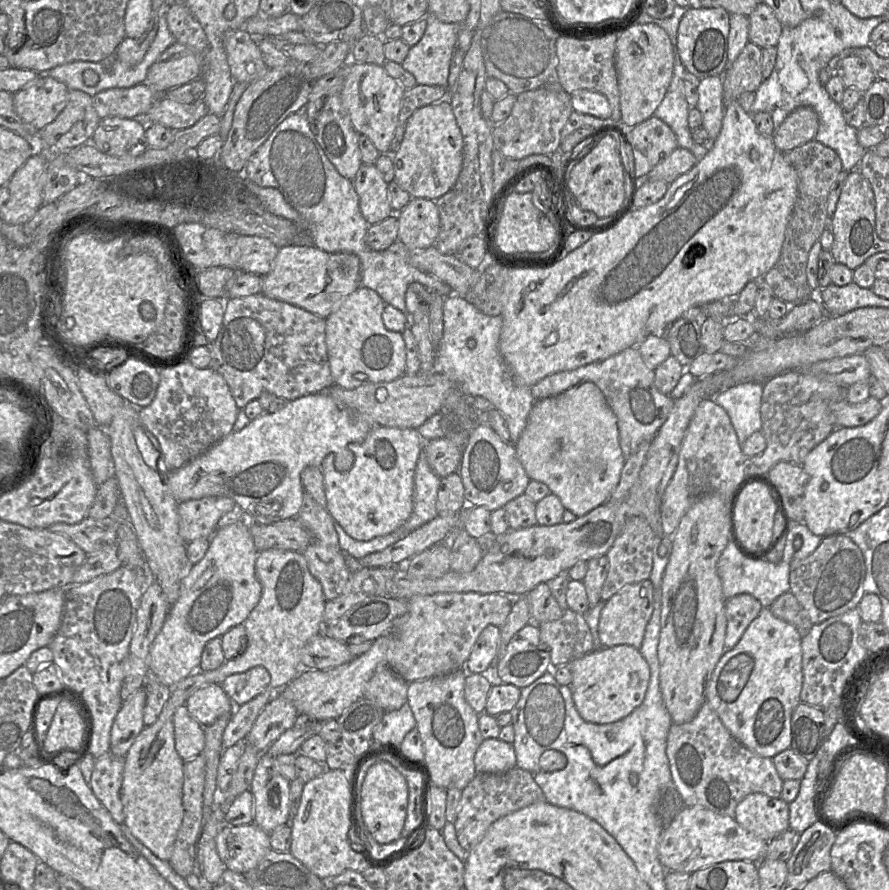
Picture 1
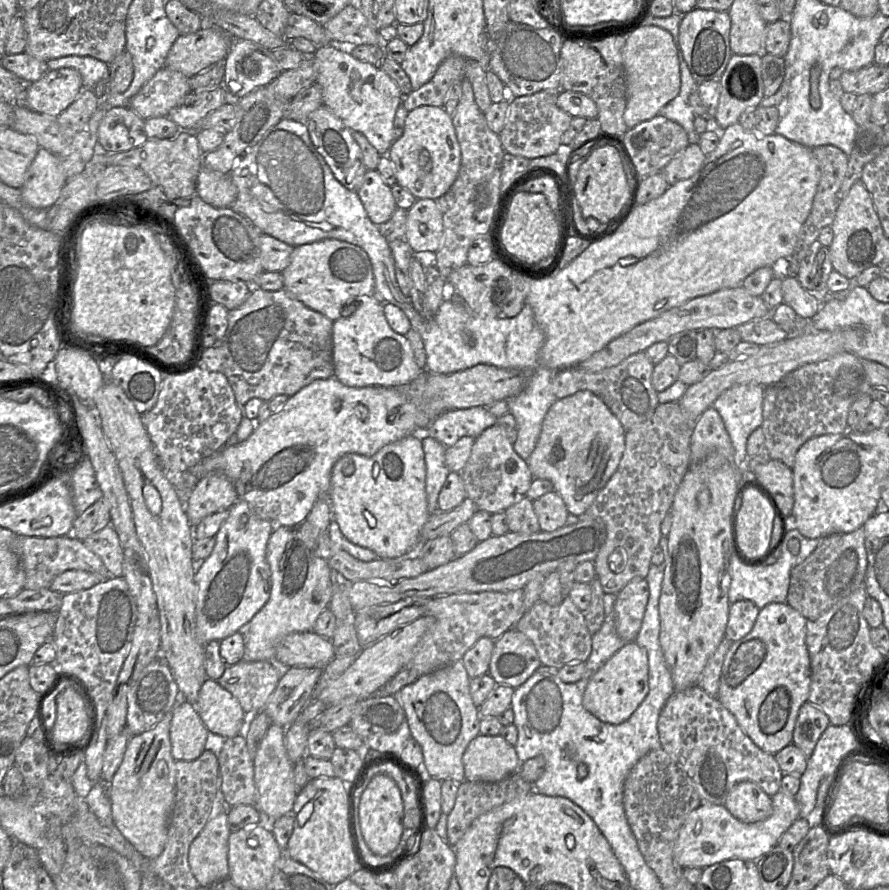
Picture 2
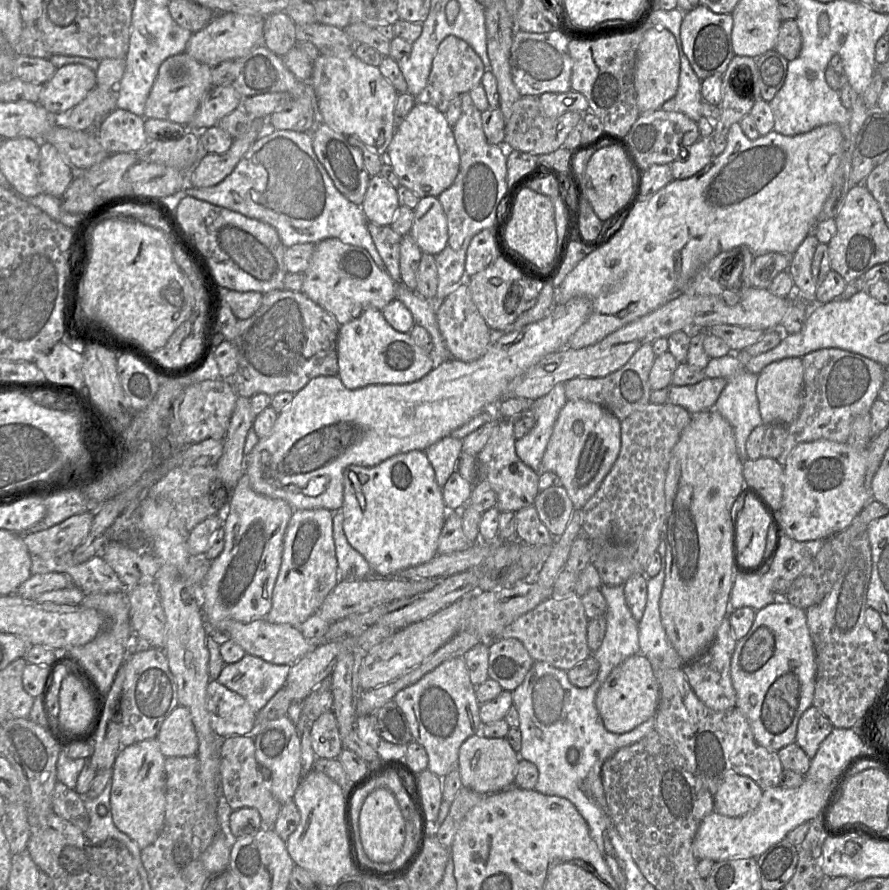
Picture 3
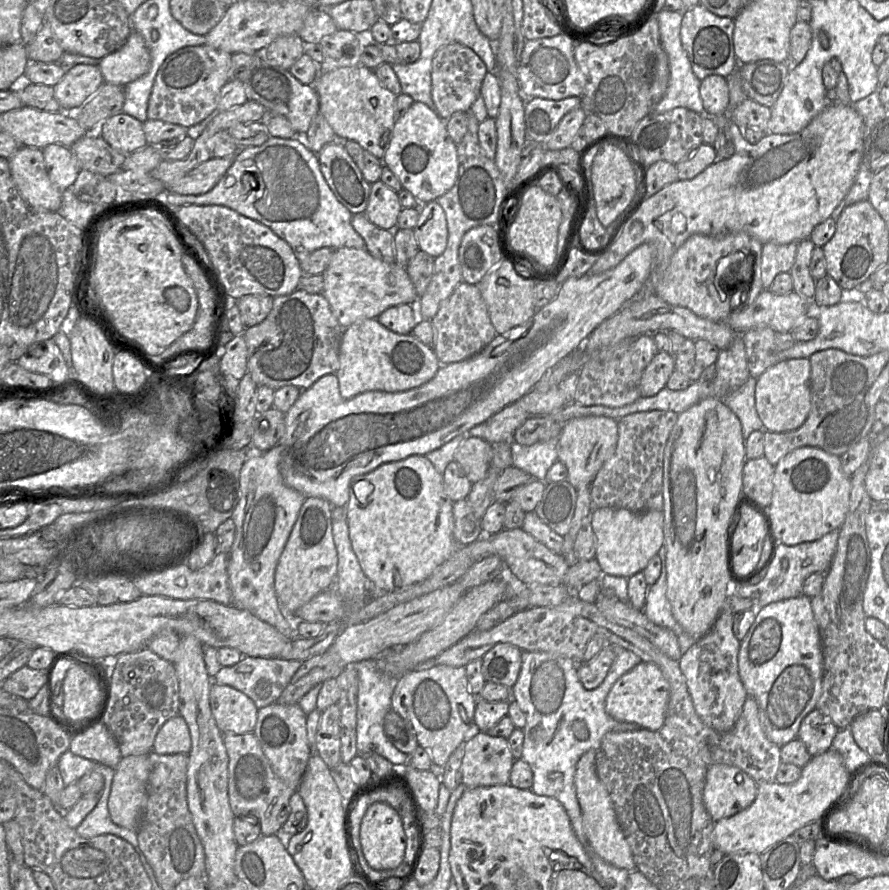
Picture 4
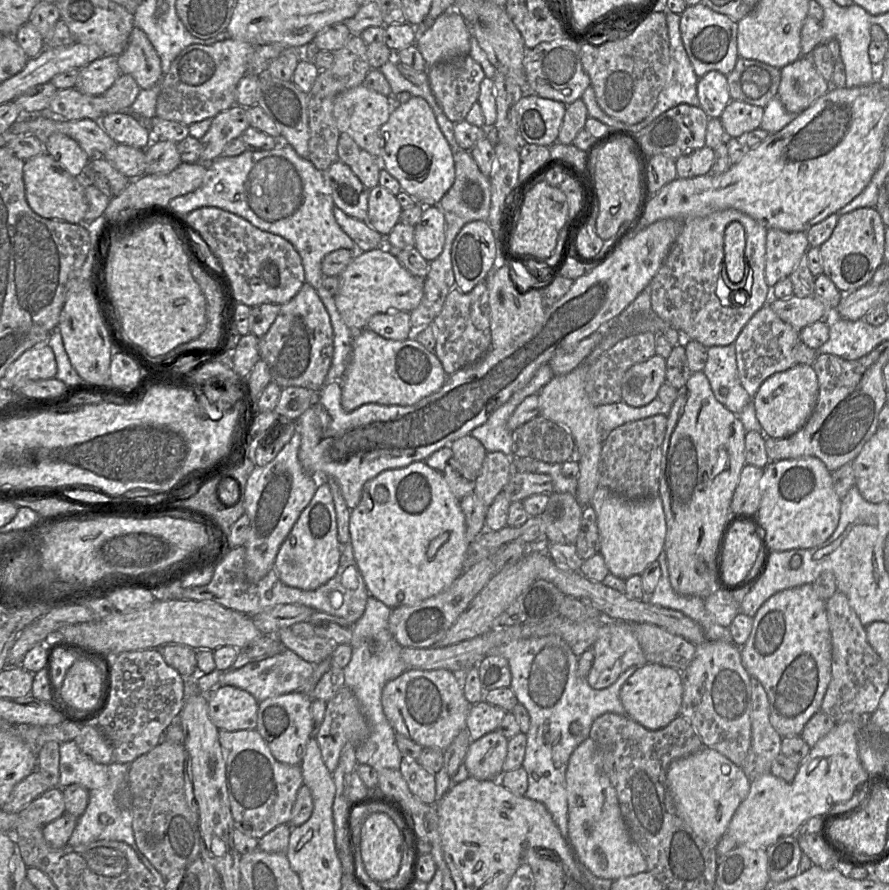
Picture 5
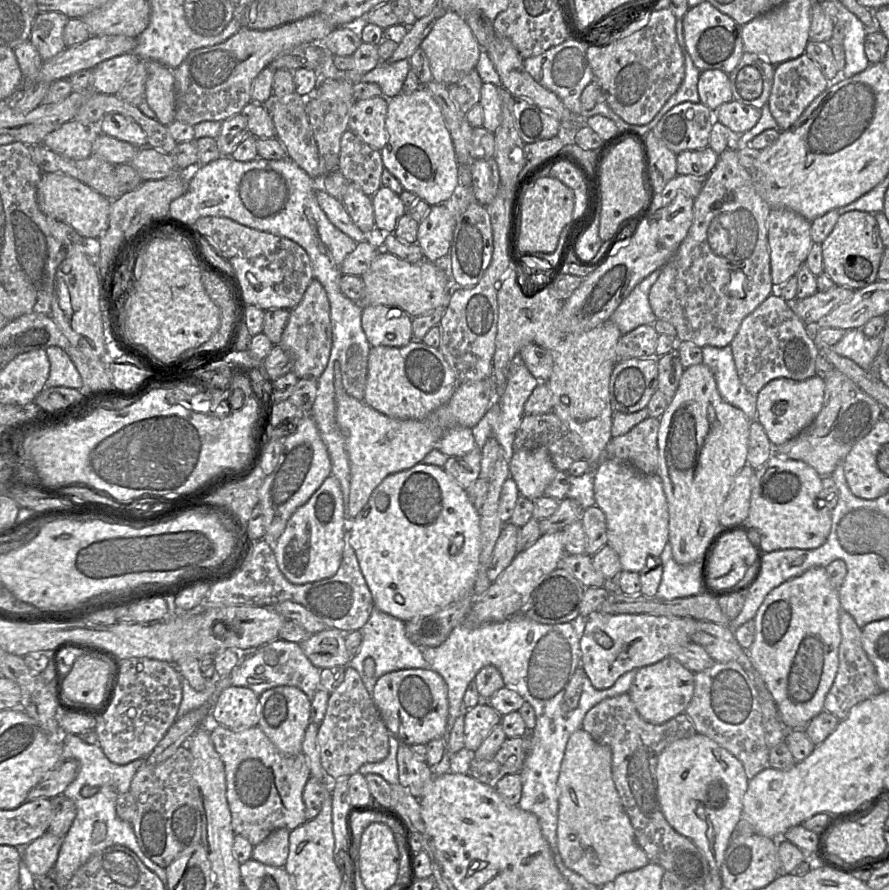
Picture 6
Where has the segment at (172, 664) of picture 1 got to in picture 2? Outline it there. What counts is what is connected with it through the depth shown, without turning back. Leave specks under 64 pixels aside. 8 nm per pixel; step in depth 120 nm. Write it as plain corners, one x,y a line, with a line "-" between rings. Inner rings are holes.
238,500
215,535
212,553
195,573
196,639
202,645
242,631
266,604
271,594
271,571
266,559
268,540
275,525
258,516
249,504

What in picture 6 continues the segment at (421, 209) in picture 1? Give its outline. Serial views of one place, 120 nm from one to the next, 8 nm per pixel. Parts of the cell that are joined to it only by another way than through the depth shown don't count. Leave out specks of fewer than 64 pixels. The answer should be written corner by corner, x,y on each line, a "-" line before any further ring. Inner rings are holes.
445,204
430,206
417,232
417,243
425,259
435,262
449,253
456,223
457,218

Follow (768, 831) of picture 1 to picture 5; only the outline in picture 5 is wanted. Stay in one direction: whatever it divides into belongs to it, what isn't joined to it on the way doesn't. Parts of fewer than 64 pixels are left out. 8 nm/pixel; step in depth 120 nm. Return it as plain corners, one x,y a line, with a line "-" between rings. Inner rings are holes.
703,747
695,754
674,760
667,771
668,789
679,815
708,844
717,845
750,791
751,781
741,767
718,751

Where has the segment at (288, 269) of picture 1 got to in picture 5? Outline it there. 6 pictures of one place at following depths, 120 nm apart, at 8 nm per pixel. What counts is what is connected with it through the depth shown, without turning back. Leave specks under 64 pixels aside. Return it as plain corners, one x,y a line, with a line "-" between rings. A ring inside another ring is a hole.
378,247
359,253
339,274
339,289
335,295
336,307
345,322
354,332
366,328
369,319
390,308
411,312
420,304
424,294
424,278
411,274
398,260
396,253
385,247

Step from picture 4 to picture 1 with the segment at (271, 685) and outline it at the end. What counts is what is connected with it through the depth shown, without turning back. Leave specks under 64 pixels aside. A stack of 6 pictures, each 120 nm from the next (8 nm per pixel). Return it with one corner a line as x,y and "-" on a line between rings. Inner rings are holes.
263,666
227,676
220,684
236,707
262,693
270,685
271,676

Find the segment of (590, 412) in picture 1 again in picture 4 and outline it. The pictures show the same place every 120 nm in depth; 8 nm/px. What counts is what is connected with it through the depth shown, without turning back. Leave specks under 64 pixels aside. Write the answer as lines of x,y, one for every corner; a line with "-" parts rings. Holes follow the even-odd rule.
606,416
572,418
562,428
557,443
558,460
568,470
568,482
576,489
591,485
603,464
614,454
618,441
618,420

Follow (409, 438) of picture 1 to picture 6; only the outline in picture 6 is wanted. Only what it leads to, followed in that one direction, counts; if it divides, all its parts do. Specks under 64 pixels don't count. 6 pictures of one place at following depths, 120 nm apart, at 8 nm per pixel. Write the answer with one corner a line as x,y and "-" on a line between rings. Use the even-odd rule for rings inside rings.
418,463
412,468
387,476
372,492
358,515
347,524
350,545
354,549
361,573
372,595
374,606
380,611
403,622
415,617
431,615
450,604
473,594
481,552
480,514
469,500
464,488
456,483
441,467

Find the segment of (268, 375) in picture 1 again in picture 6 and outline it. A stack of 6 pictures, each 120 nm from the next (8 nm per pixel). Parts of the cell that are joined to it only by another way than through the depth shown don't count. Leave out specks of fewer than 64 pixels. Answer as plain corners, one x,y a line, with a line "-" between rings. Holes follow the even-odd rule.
313,278
300,303
290,310
290,316
279,345
293,358
292,372
299,378
318,380
325,370
332,346
330,304
322,284

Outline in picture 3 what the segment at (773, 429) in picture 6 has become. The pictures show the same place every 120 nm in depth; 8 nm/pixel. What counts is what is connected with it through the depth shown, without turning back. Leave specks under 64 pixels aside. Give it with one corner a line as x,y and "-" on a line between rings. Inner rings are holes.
786,358
766,366
759,374
756,394
762,425
790,424
800,413
803,389
802,358

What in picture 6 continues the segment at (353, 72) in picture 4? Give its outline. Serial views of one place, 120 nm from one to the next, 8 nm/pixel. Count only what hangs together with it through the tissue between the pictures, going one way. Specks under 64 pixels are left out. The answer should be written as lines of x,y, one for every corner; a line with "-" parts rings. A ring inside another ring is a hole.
382,95
355,101
349,112
348,129
374,149
381,150
387,143
386,115
388,99

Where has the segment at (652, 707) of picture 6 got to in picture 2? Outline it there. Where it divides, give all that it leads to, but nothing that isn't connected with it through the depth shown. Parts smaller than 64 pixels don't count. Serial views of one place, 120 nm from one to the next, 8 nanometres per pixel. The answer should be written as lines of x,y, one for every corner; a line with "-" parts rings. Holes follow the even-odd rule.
636,642
626,643
590,678
584,695
584,708
600,721
618,725
630,718
649,692
649,659

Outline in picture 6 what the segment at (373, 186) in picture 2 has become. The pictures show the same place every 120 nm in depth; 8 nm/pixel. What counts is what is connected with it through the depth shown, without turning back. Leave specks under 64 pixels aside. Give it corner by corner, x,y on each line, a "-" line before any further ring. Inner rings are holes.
381,186
370,197
374,208
376,228
381,232
393,232
399,219
406,213
406,206
399,194
387,186

